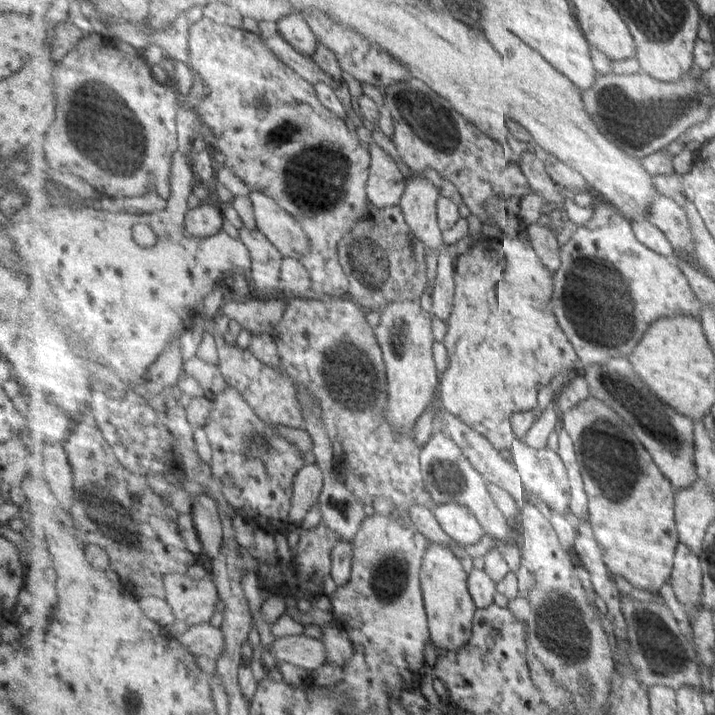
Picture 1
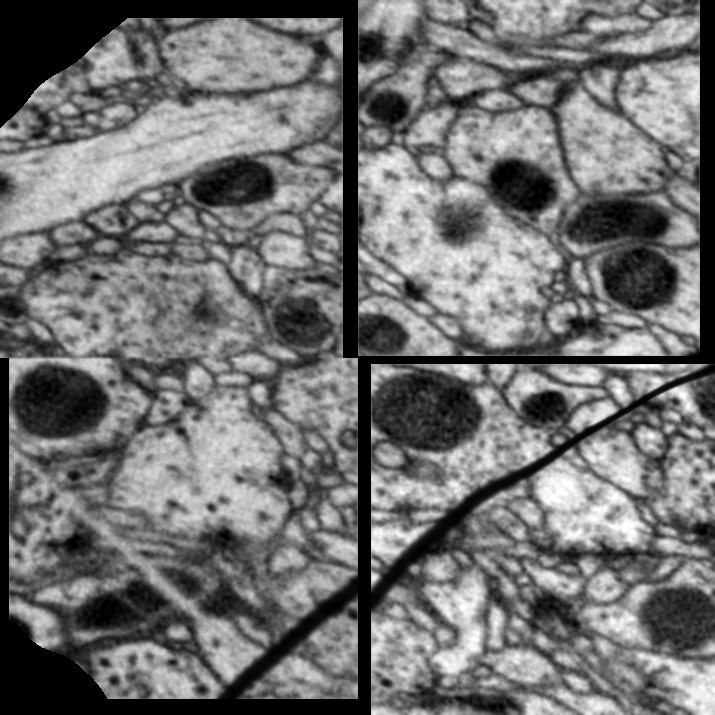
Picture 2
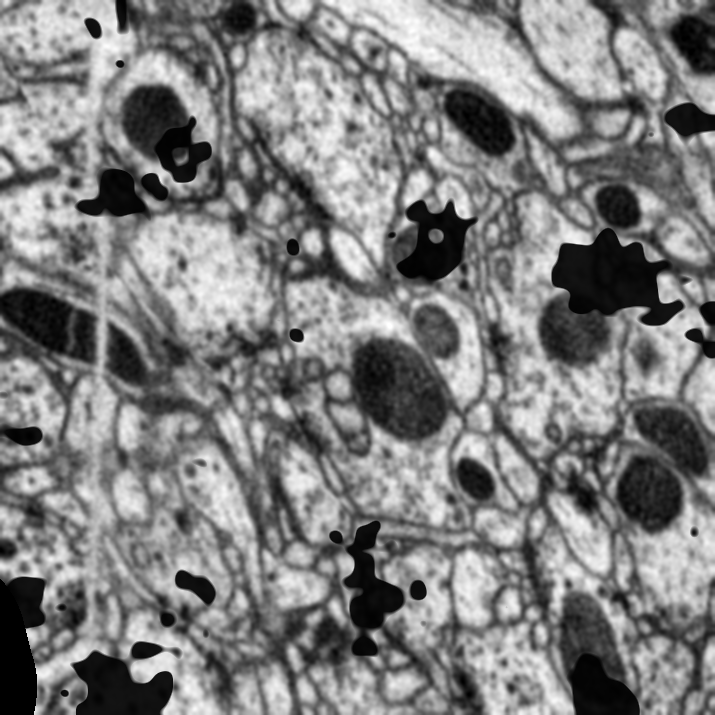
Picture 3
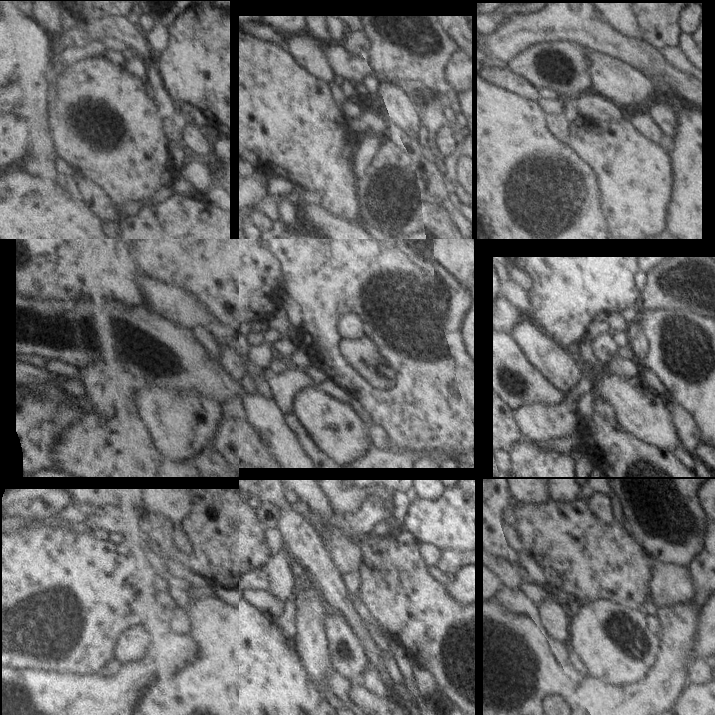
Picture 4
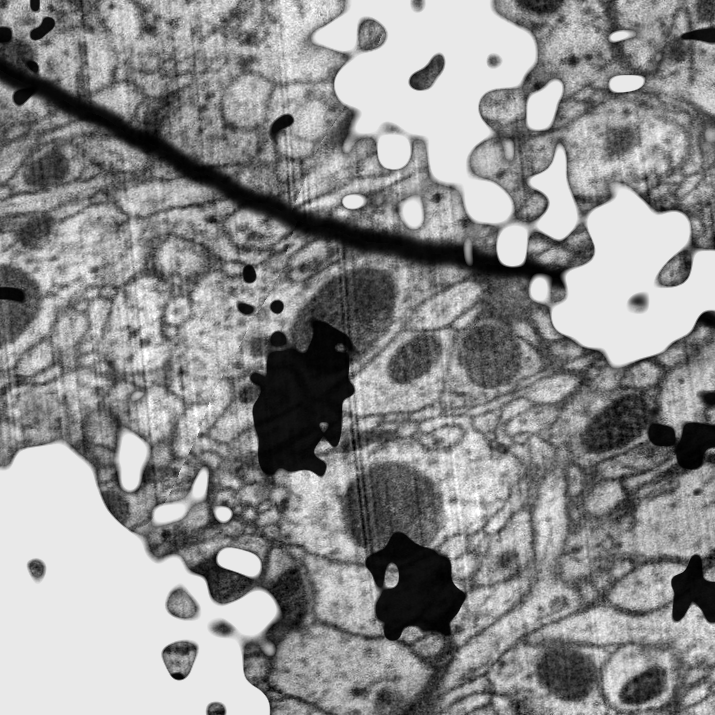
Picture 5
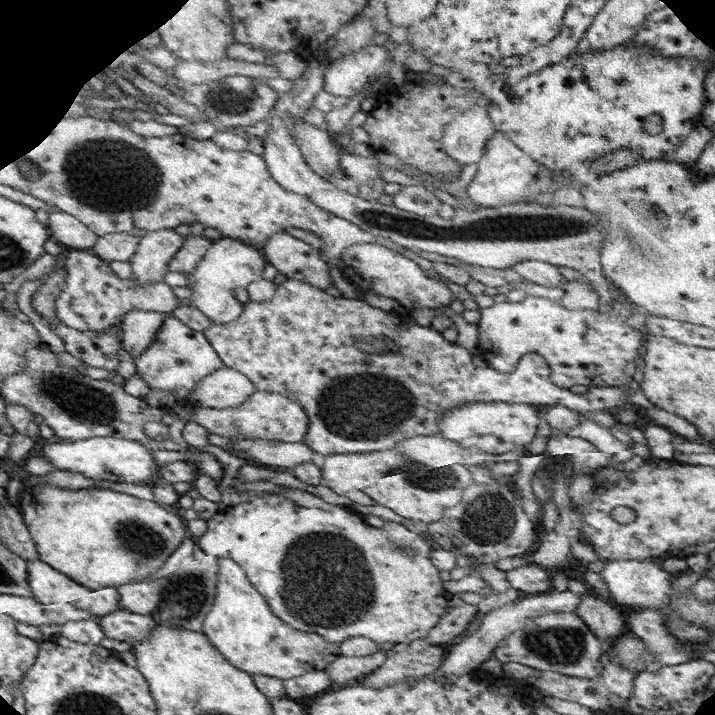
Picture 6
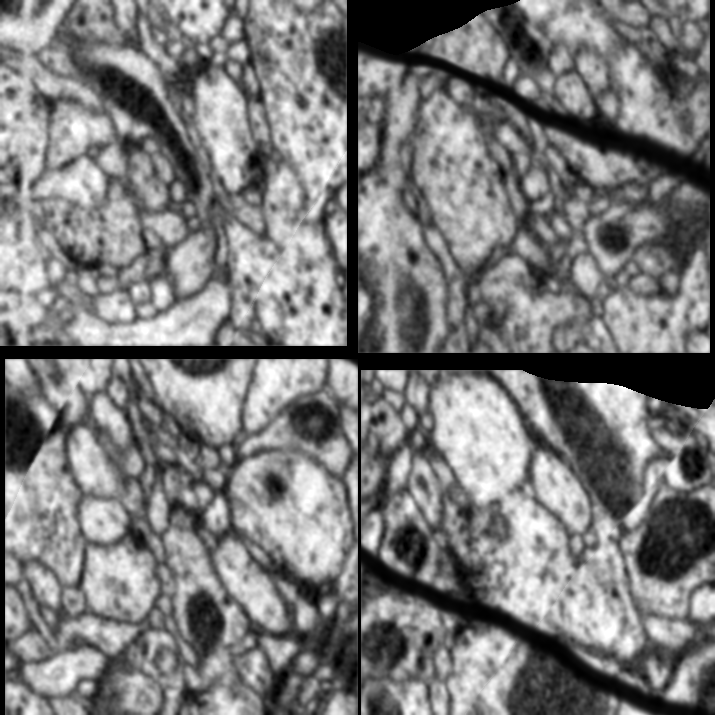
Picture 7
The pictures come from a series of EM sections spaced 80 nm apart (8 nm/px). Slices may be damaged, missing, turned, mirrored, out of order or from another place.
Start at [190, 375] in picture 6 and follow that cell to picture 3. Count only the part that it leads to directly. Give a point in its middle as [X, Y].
[478, 577]

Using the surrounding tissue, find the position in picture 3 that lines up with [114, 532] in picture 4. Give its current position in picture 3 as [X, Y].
[76, 528]

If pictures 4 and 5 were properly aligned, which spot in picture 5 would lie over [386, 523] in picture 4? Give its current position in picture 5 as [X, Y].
[156, 255]

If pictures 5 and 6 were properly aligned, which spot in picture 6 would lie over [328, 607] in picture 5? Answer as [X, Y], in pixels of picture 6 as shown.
[219, 618]

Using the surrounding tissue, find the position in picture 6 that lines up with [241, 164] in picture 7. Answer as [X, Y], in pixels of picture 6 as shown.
[365, 264]

